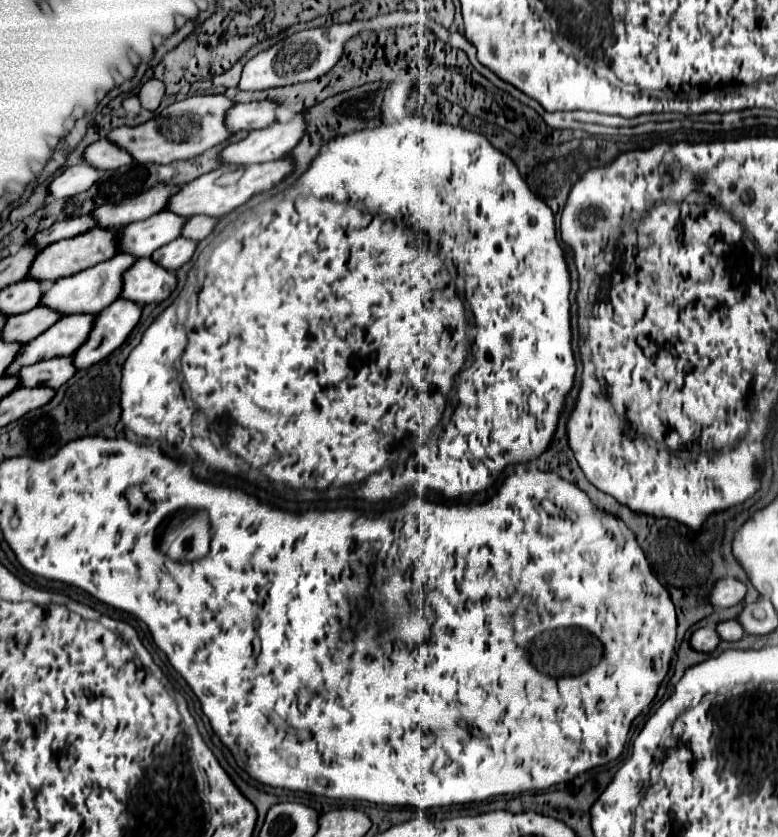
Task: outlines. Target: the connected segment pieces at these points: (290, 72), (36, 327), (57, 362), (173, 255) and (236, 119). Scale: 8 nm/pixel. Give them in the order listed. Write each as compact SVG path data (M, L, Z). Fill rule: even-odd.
M378 15L374 19L364 19L364 21L354 19L354 21L348 21L348 23L332 25L328 29L316 27L316 29L298 31L298 33L286 37L282 43L276 43L276 45L268 47L266 51L258 53L256 57L252 57L244 65L242 79L240 79L240 89L260 91L260 89L284 87L284 85L294 85L294 83L318 79L318 77L326 75L336 65L336 61L340 59L340 55L344 51L344 43L352 35L360 33L362 29L384 29L384 15Z
M34 307L32 311L8 317L2 337L6 341L28 343L28 341L36 339L42 331L52 327L60 317L62 315L58 311L52 311L48 307Z
M72 355L68 357L52 357L46 361L38 361L34 365L20 369L20 385L22 387L40 387L48 385L52 389L58 389L64 385L72 375L76 373Z
M178 237L172 243L160 247L156 253L152 253L152 259L156 259L156 263L162 265L164 269L176 271L192 259L196 245L198 245L198 241L194 241L194 239Z
M270 99L238 103L228 111L228 127L232 127L232 133L264 129L276 121L276 109L278 103Z

